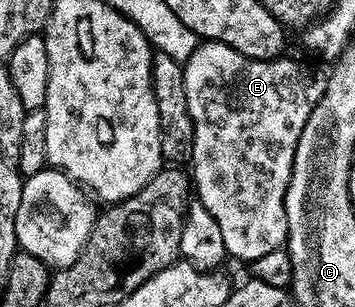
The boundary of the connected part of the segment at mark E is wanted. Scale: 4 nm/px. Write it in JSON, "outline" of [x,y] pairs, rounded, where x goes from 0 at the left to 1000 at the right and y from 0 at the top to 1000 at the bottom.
{"outline":[[[611,130],[558,140],[532,192],[518,199],[527,358],[549,423],[538,599],[552,648],[617,723],[628,759],[628,801],[648,837],[707,853],[763,827],[763,814],[803,808],[808,762],[808,684],[803,635],[820,593],[831,476],[865,410],[865,384],[882,345],[915,303],[918,238],[856,208],[848,195],[710,195],[673,163]]]}

